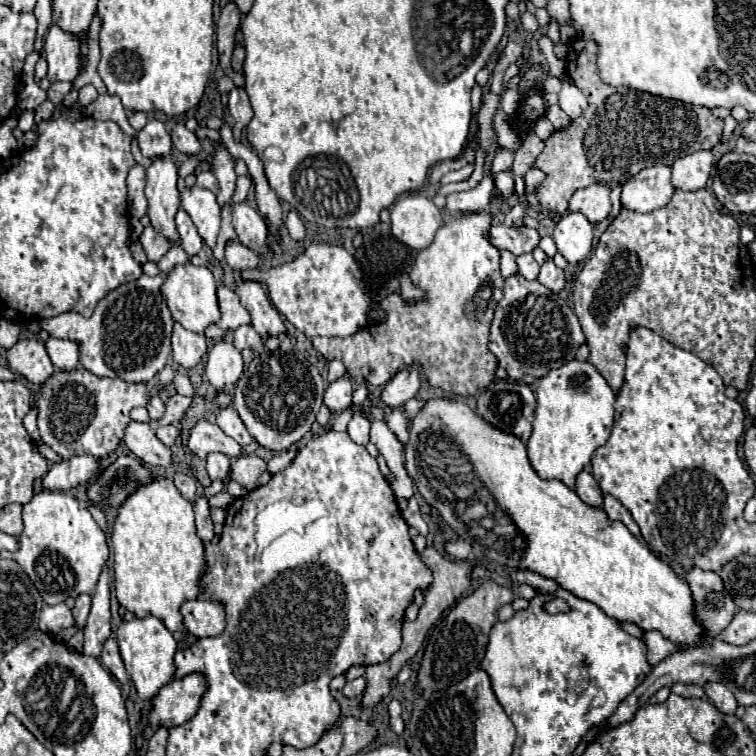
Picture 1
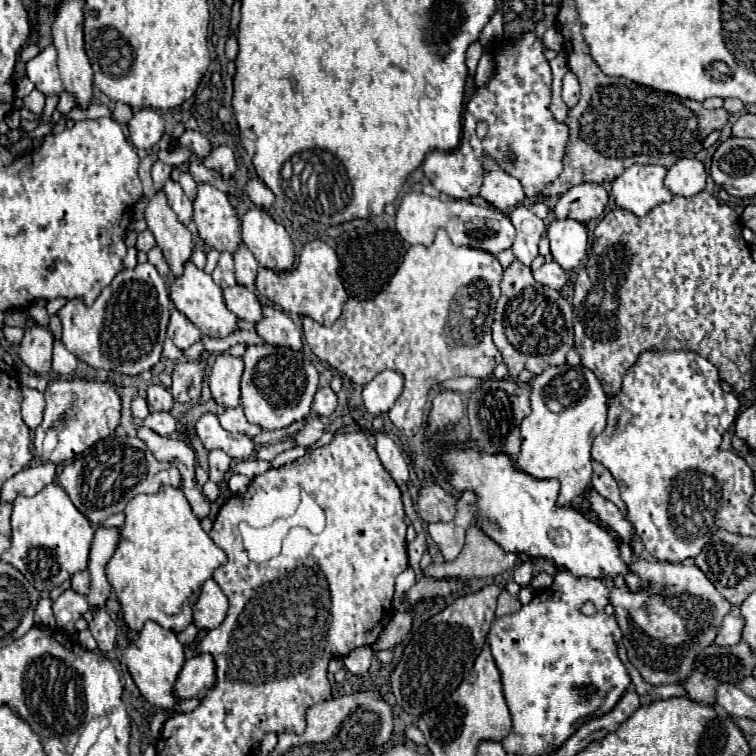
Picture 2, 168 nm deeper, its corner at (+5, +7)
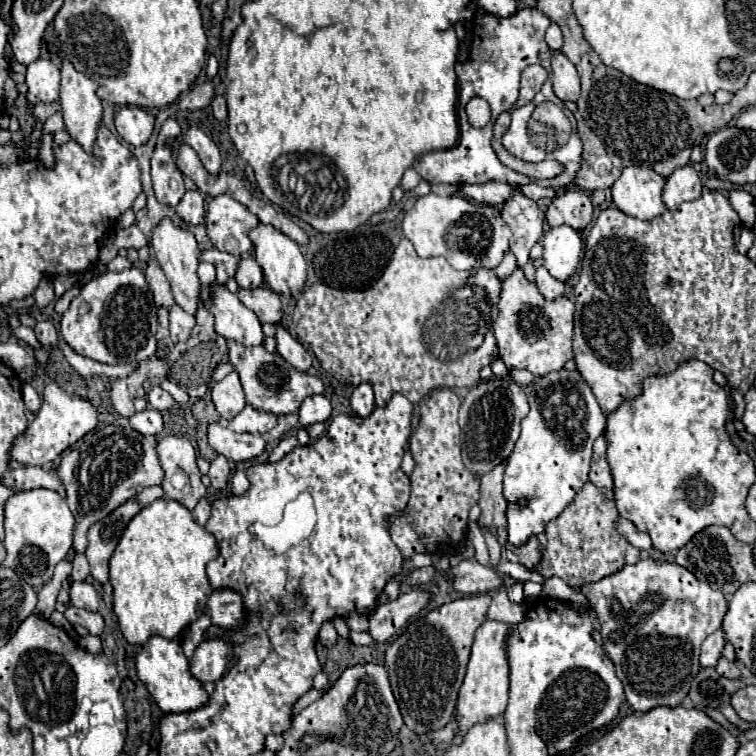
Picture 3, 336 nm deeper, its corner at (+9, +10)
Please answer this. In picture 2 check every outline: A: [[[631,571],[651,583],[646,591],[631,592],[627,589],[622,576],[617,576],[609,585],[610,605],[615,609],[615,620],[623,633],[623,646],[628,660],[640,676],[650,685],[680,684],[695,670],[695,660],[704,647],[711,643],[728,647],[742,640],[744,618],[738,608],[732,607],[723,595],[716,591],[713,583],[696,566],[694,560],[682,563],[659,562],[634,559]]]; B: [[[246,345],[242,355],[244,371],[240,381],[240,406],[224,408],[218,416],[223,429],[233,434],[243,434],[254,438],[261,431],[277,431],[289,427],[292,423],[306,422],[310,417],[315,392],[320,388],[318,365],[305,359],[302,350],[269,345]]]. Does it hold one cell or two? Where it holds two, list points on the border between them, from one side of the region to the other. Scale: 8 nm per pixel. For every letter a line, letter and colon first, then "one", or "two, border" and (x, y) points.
A: two, border (733, 607), (722, 619), (714, 638), (715, 641)
B: two, border (240, 405), (245, 417), (262, 429)

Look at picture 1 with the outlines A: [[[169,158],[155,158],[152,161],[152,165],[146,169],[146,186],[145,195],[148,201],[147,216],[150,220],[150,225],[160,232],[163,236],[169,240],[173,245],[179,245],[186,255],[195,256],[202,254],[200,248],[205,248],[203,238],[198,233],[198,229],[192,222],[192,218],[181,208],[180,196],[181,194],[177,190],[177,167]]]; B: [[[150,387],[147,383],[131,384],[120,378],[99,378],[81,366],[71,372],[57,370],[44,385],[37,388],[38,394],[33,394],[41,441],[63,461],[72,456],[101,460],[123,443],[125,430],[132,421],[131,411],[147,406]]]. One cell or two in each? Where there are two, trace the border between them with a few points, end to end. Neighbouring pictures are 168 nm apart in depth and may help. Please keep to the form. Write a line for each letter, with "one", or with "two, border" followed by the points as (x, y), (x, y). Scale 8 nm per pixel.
A: two, border (180, 206), (174, 217), (180, 244)
B: one

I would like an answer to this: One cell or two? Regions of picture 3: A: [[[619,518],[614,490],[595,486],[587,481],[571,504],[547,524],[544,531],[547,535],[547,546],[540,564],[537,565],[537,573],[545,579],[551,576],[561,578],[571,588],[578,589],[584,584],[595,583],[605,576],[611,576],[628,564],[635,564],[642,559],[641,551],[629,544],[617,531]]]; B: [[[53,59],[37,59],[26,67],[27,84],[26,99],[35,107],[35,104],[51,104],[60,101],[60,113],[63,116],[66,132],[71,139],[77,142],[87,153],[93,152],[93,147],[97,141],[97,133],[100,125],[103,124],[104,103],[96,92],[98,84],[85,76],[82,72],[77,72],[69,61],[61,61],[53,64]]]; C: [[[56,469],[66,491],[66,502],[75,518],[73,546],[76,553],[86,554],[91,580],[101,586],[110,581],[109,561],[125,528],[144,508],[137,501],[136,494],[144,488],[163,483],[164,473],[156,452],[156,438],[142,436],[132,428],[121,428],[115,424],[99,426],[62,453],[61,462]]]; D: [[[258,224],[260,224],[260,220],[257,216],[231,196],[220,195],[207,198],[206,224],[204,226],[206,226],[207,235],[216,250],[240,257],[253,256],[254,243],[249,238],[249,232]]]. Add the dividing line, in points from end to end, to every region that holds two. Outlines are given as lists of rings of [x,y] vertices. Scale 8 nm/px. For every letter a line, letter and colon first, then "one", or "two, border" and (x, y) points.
A: one
B: two, border (59, 64), (59, 82), (60, 100)
C: two, border (134, 497), (118, 505), (87, 530), (88, 543), (85, 552)
D: one

